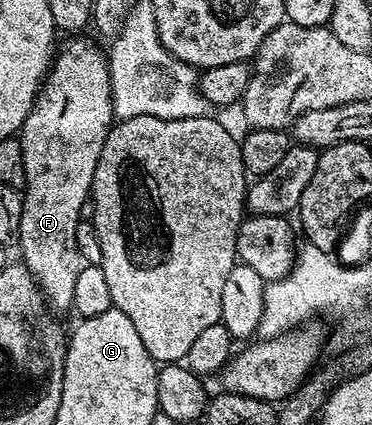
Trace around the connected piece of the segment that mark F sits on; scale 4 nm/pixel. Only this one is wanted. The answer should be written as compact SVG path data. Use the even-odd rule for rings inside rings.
M70 38L66 45L57 49L56 55L53 57L50 70L46 74L42 87L38 89L38 96L34 99L32 110L28 114L28 118L22 124L20 139L22 149L24 150L24 178L26 179L26 187L22 192L22 213L20 214L20 238L17 247L22 248L21 263L26 265L26 269L34 275L34 281L38 283L38 289L42 291L42 296L46 303L50 305L55 313L70 312L74 306L74 295L76 294L76 277L79 276L80 270L84 266L84 261L80 250L76 246L76 226L79 220L83 219L84 212L82 207L87 207L88 201L91 199L90 187L92 186L92 178L96 174L96 162L100 162L100 150L104 150L104 142L108 138L112 125L115 123L114 103L112 102L112 82L110 81L110 62L105 51L102 52L90 40L78 40L82 38Z

